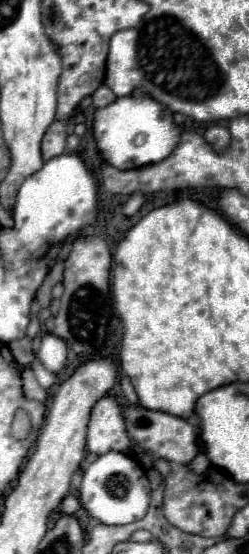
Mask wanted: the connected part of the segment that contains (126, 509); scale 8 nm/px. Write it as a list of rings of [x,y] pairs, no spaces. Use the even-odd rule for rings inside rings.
[[[123,452],[101,454],[83,472],[79,500],[83,508],[89,512],[89,516],[103,524],[129,524],[133,520],[141,520],[147,512],[149,498],[151,488],[147,486],[145,470]]]

